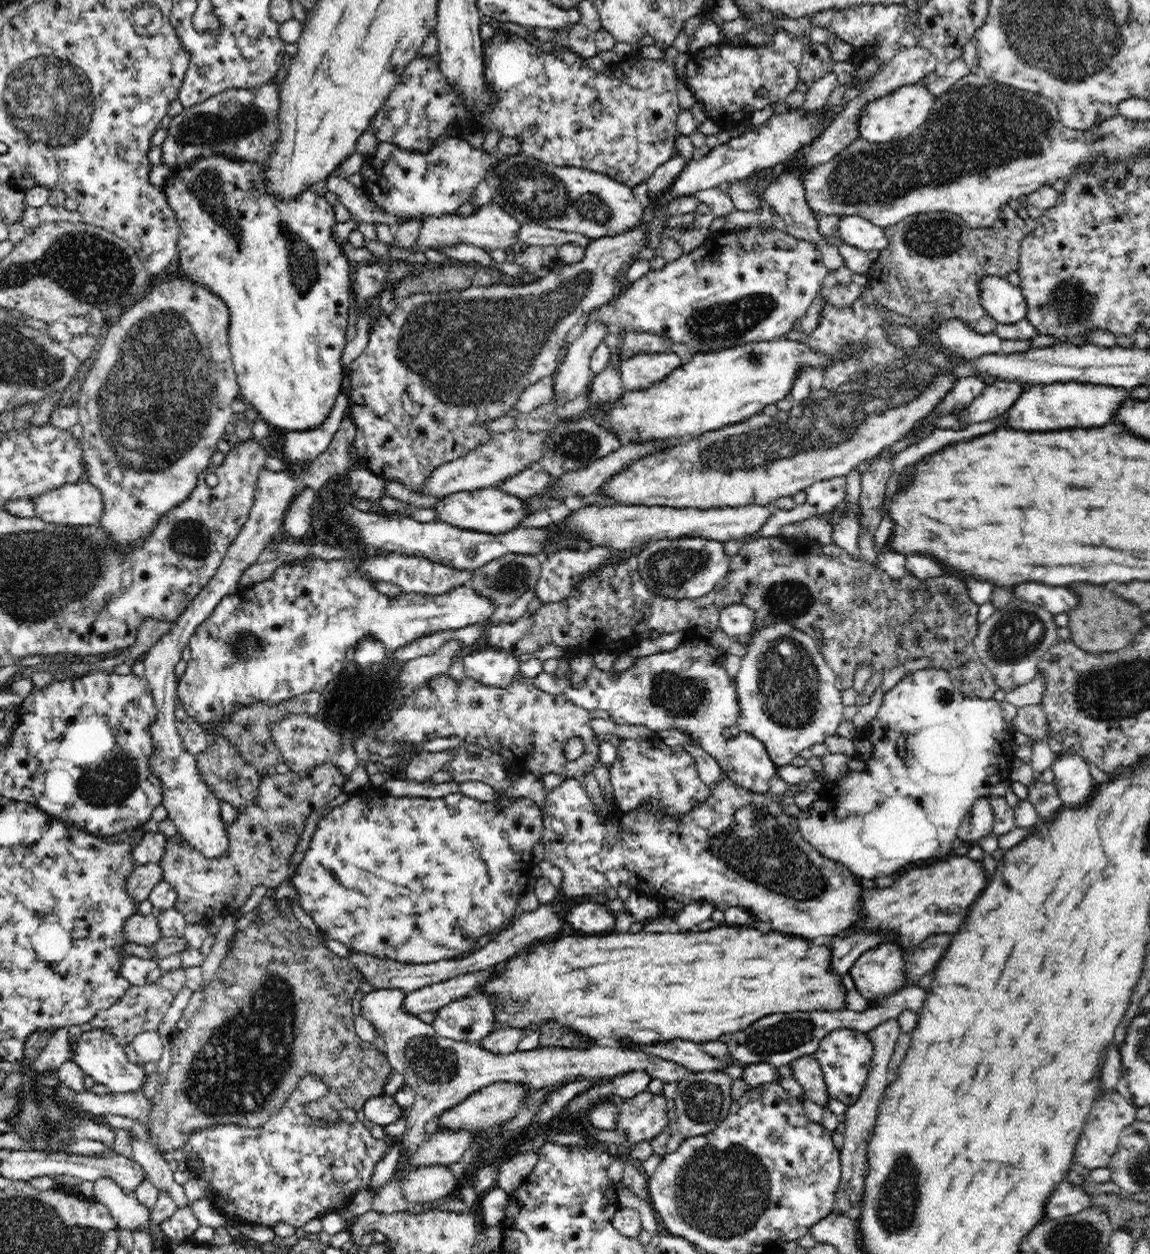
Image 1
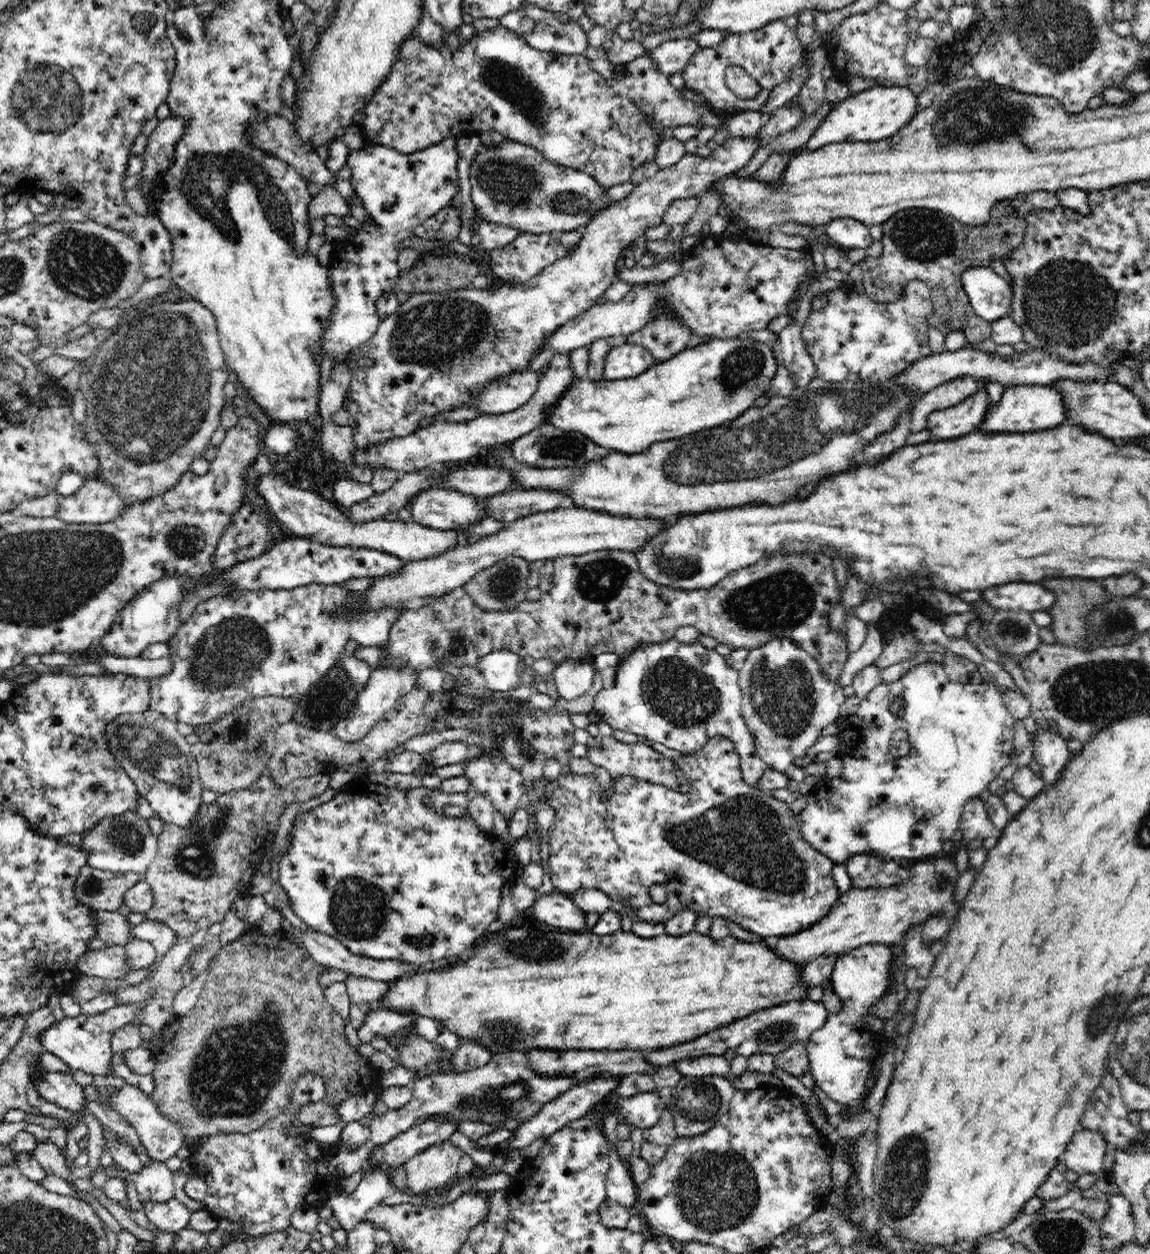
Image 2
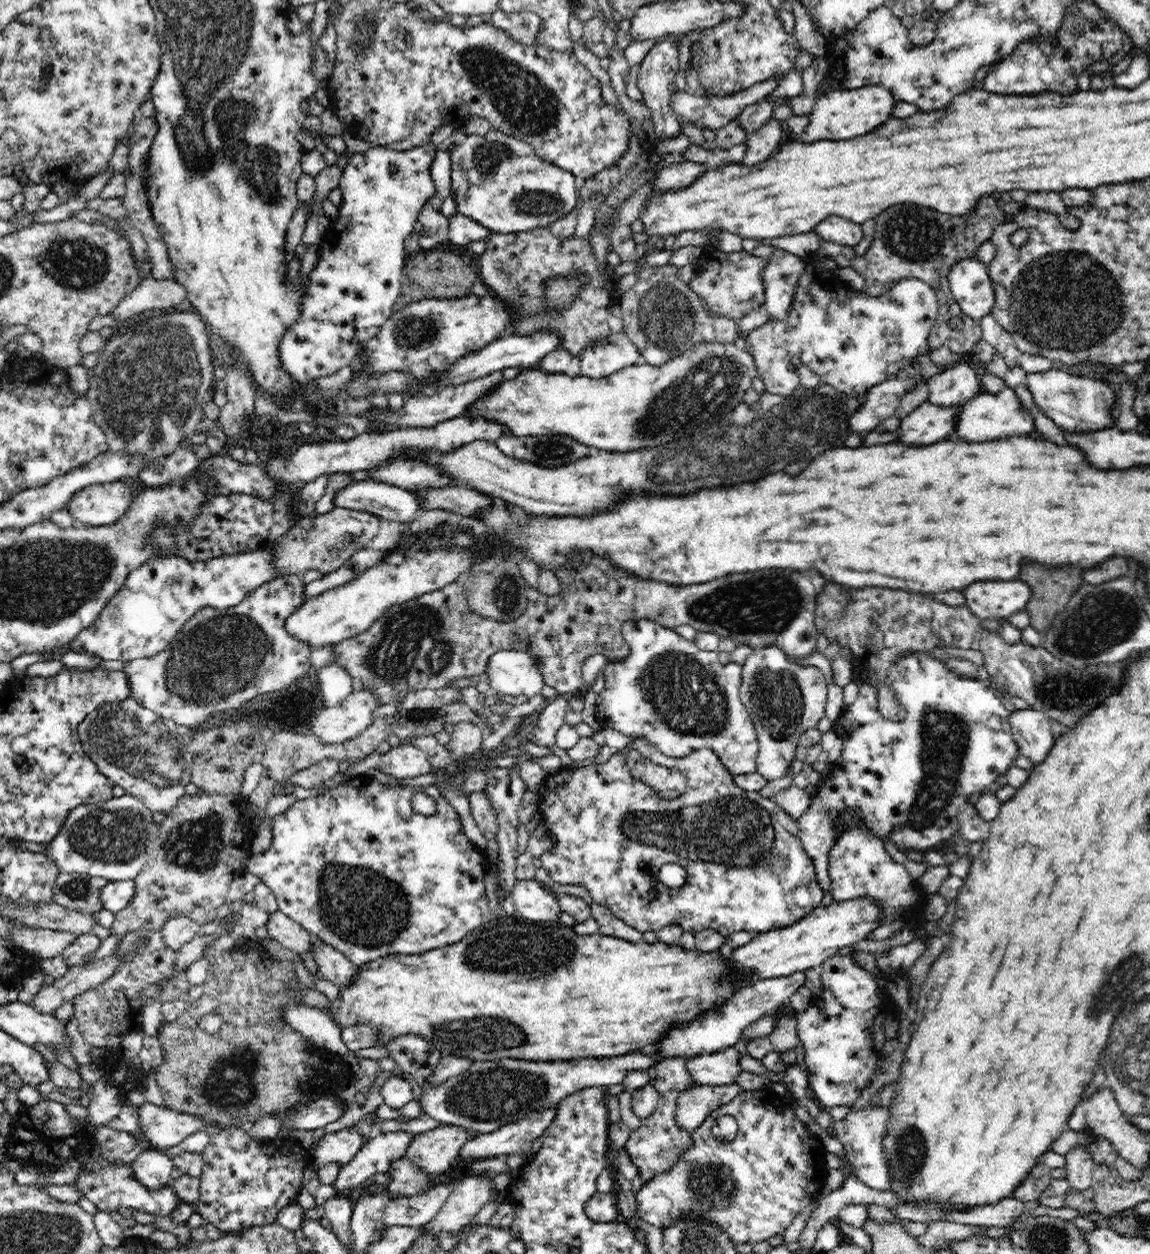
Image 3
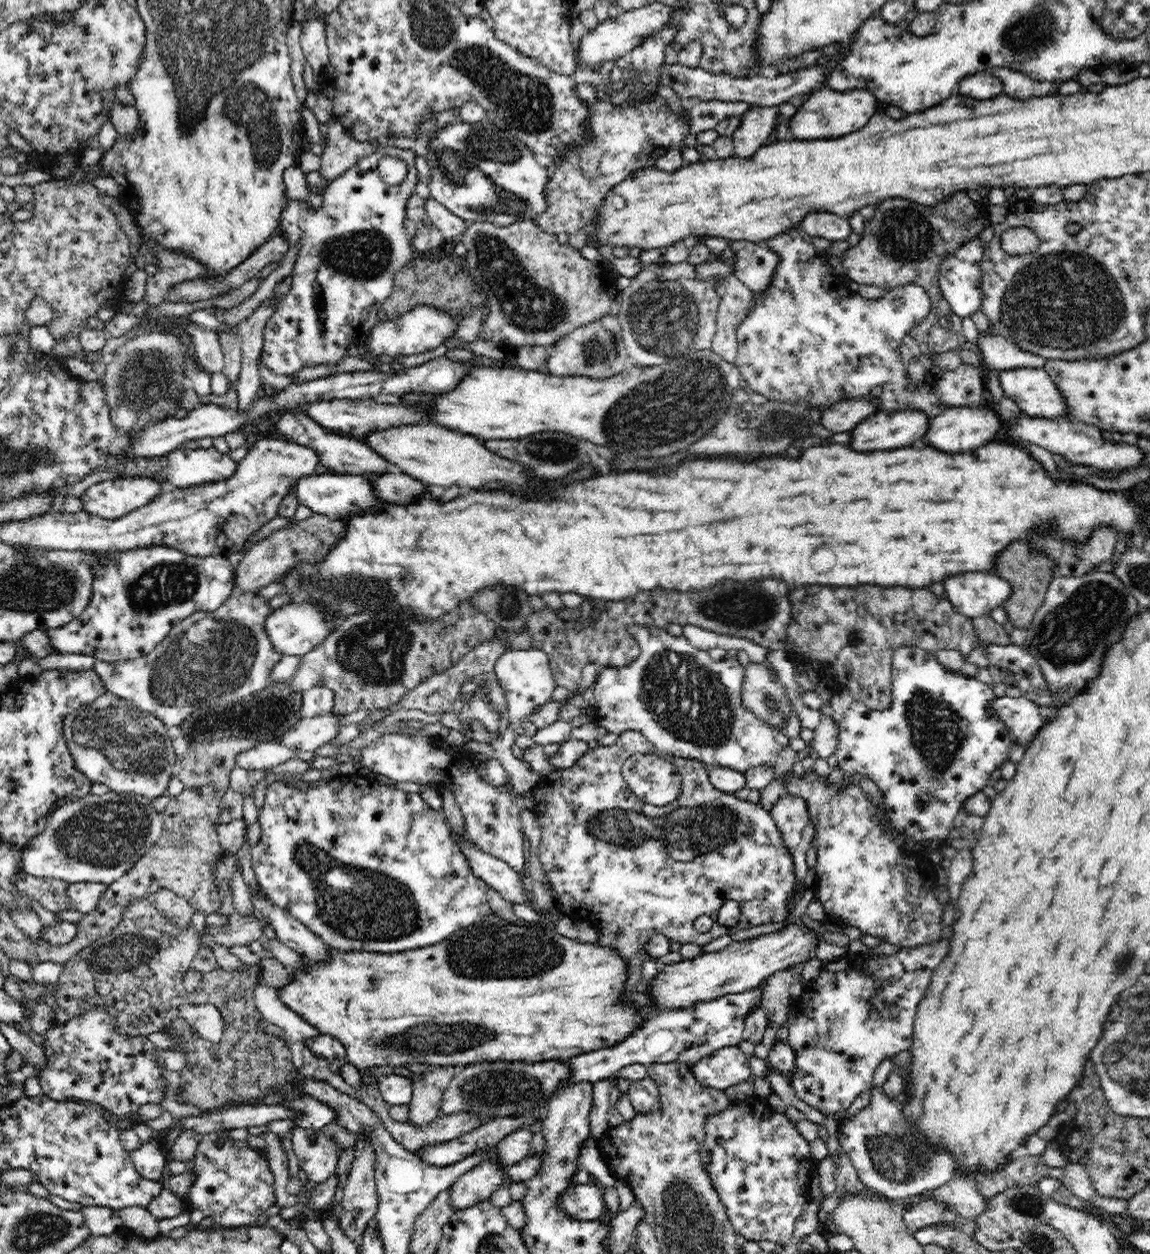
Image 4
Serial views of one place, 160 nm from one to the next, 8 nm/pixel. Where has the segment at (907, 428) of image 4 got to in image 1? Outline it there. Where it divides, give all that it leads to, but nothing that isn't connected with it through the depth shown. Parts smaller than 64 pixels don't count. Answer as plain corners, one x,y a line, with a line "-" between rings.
990,381
984,392
967,404
957,414
957,418
966,425
990,421
1006,410
1009,411
1019,394
1027,388
1028,384
1021,382

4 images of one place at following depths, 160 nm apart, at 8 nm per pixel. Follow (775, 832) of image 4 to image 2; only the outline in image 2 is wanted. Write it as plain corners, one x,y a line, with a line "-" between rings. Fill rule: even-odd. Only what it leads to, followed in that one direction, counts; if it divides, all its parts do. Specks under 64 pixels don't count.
723,736
715,737
710,739
704,745
704,748
682,756
675,762
679,764
680,769
683,770
684,774
687,774
688,779
691,781
691,788
687,793
670,791
666,787
628,777
612,780
610,788
604,790
593,774
580,776
580,774
573,774
567,770
558,776
555,781
548,782
544,786
544,801
548,803
547,806
550,806
551,810
554,810
555,814
554,823
547,832
550,837
550,856
545,870
547,871
549,888
565,895
571,895
573,892
582,889
601,890
612,901
619,902
618,898
627,901
630,904
630,908
634,910
634,914
640,920
646,920
646,922
665,923
672,916
676,916
677,912
685,909
695,910
695,912
698,912
698,916
724,918
727,922
735,922
744,930
749,930
754,932
754,934
758,934
758,936
769,939
783,937
784,935
800,934
800,932
812,928
814,924
818,924
820,920
826,918
840,900
840,894
831,875
835,862
824,856
824,853
816,851
811,844
808,844
807,840
804,840
799,822
794,820
794,816
788,814
790,812
788,810
790,803
787,804
785,799
778,795
767,796
759,788
749,785
743,779
740,769
740,757
738,757
732,741
-
653,884
664,884
668,888
668,900
664,904
655,904
650,899
648,890

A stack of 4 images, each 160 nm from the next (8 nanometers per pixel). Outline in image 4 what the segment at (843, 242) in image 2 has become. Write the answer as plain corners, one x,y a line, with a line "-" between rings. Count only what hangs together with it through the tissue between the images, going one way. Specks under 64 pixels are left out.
812,212
808,215
798,228
807,232
811,237
826,238
832,242
846,240
852,228
847,218
840,217
828,212

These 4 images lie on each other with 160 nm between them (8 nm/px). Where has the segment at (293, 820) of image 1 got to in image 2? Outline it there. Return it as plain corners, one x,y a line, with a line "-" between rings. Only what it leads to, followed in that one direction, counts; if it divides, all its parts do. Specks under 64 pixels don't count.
321,772
314,776
302,777
290,783
286,788
279,788
267,773
258,777
248,788
221,793
214,804
203,804
198,822
190,828
177,827
163,823
158,837
155,858
147,866
144,880
153,889
154,906
144,913
145,920
165,922
178,936
192,936
198,930
207,929
214,922
224,919
230,904
236,902
238,894
247,894
262,858
269,855
276,836
278,819
288,802
308,801
328,790
330,775

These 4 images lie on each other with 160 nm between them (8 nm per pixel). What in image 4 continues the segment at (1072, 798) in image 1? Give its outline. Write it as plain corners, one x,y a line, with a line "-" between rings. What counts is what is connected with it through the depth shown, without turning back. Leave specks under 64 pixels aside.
1022,696
996,698
994,709
999,719
1004,721
1013,742
1019,746
1030,746
1046,721
1042,718
1039,707

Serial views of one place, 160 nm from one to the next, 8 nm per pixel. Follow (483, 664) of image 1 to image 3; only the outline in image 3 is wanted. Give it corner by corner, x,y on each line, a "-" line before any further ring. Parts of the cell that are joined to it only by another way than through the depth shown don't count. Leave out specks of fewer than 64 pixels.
502,649
487,663
485,672
491,688
502,696
526,696
532,699
542,693
544,677
535,668
533,659
524,652

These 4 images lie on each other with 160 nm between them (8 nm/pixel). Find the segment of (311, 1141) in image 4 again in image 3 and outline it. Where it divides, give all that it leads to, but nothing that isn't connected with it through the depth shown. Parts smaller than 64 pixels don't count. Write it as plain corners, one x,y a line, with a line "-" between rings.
355,1126
324,1134
324,1138
316,1144
316,1148
310,1149
313,1157
312,1165
314,1165
312,1170
317,1172
320,1167
326,1166
331,1162
346,1165
362,1150
364,1144
366,1142
363,1136
355,1131

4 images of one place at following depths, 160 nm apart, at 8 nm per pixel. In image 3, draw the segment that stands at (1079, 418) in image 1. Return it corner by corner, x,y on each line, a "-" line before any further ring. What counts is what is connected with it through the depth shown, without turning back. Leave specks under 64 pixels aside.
1004,387
999,393
991,394
982,391
971,398
957,414
956,429
949,438
962,437
966,441
1000,440
1006,436
1028,435
1035,430
1033,417
1028,410
1022,411
1018,389

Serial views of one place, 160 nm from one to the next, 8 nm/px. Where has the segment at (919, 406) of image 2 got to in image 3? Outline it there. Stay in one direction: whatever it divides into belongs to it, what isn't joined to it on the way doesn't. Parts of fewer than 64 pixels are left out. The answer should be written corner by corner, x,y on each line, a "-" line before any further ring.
954,364
929,380
927,402
944,407
965,405
984,391
979,379
969,364

